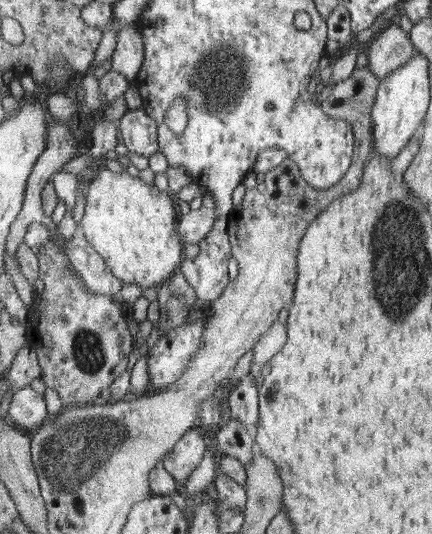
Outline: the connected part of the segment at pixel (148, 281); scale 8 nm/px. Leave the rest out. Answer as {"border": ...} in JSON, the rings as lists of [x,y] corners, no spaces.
{"border":[[[102,167],[92,180],[80,233],[103,255],[109,269],[124,283],[137,283],[141,287],[160,287],[173,277],[185,259],[185,243],[177,233],[177,211],[173,194],[159,191],[127,173],[110,171]]]}

